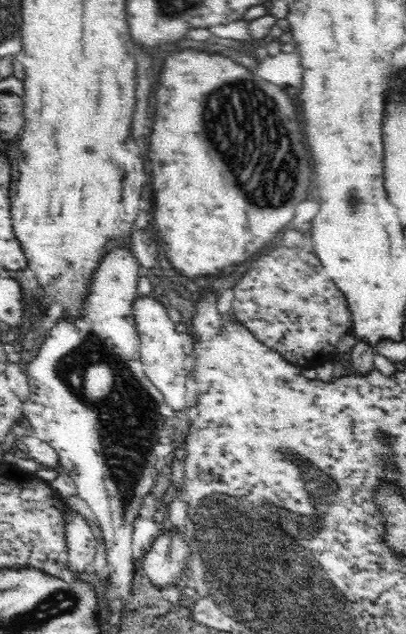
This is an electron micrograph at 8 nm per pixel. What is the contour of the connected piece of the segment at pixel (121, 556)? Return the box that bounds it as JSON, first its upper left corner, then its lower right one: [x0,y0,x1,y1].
[21,244,164,611]

